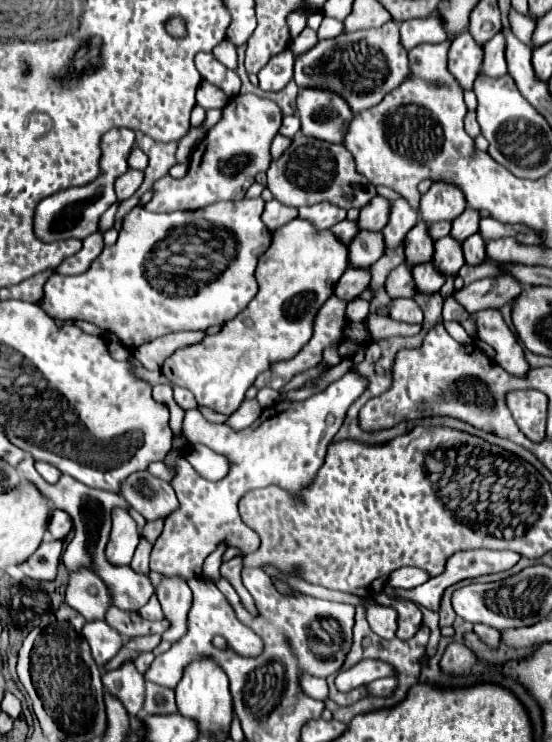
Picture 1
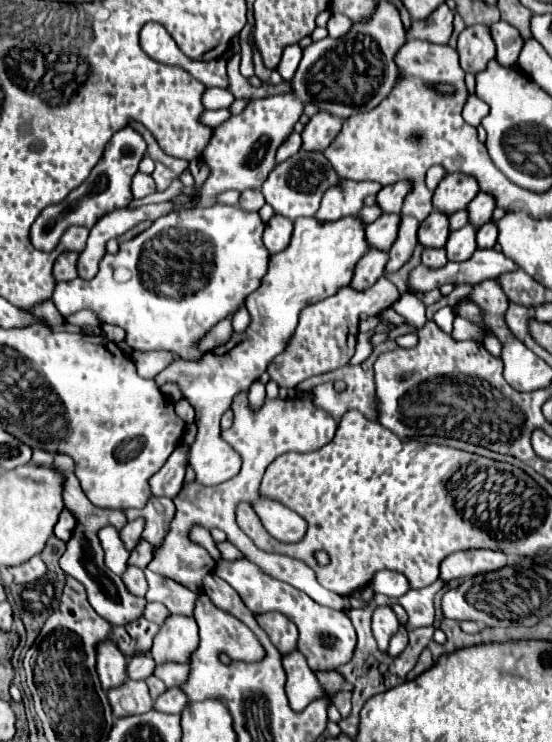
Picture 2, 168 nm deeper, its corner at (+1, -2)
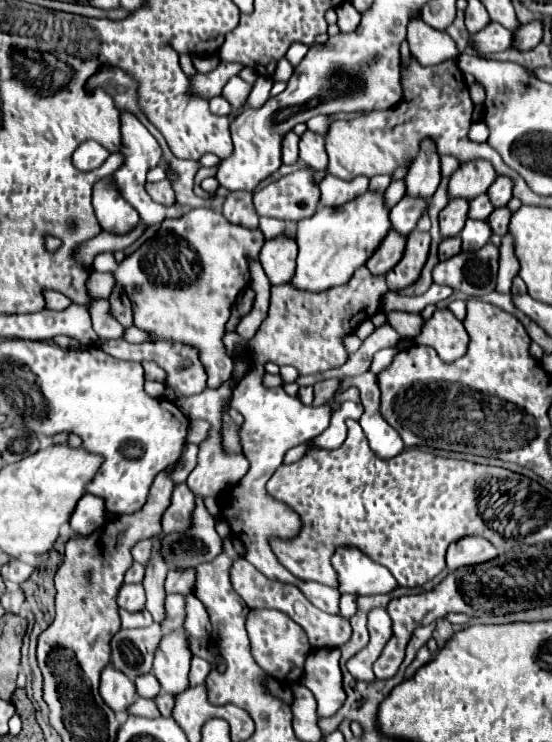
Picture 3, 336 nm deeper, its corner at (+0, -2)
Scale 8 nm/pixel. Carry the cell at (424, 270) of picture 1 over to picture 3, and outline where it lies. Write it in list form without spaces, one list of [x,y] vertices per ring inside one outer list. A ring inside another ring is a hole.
[[[453,236],[453,238],[445,238],[439,246],[439,258],[451,258],[455,254],[461,252],[461,238],[459,236]]]

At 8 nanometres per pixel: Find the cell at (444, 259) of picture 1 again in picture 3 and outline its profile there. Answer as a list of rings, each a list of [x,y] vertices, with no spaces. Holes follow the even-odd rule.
[[[469,220],[465,224],[465,228],[461,230],[461,238],[463,238],[463,250],[479,250],[483,248],[489,240],[491,240],[491,226],[487,220]]]

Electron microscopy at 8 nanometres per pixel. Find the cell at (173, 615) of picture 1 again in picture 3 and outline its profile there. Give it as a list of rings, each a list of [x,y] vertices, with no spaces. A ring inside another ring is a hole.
[[[183,630],[169,632],[163,636],[153,662],[153,674],[159,680],[163,692],[177,696],[189,688],[187,674],[191,656],[193,654],[187,648]]]

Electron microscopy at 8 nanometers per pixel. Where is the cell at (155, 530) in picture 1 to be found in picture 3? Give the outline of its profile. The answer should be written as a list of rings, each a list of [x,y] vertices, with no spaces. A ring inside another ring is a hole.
[[[135,562],[129,570],[127,570],[127,574],[125,574],[125,582],[127,584],[137,584],[137,582],[141,582],[141,578],[143,578],[143,574],[145,574],[145,568],[139,564],[139,562]]]

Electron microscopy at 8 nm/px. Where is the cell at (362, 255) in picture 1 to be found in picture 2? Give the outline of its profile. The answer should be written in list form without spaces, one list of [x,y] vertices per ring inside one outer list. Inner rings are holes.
[[[384,214],[384,216],[380,216],[376,222],[368,224],[368,226],[366,226],[368,248],[388,252],[390,246],[392,246],[392,242],[396,240],[398,222],[400,222],[400,216],[398,216],[398,214]]]

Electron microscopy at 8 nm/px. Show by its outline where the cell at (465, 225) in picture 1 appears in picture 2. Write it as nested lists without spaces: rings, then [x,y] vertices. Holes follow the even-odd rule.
[[[478,194],[470,204],[468,204],[468,216],[472,226],[484,226],[484,222],[492,220],[492,210],[494,210],[494,198],[490,194]]]

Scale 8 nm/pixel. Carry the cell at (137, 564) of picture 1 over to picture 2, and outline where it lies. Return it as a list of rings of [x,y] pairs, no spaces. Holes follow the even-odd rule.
[[[128,566],[126,572],[122,574],[122,580],[132,594],[136,594],[136,596],[146,594],[146,578],[144,578],[144,572],[138,566]]]

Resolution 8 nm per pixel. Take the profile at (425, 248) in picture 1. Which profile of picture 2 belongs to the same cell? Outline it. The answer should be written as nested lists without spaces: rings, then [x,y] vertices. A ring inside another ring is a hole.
[[[432,212],[418,230],[418,242],[424,248],[442,248],[448,240],[448,216],[442,212]]]

